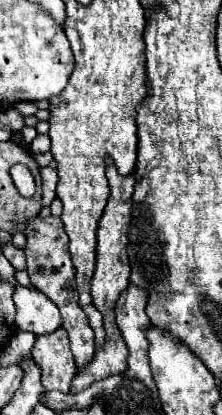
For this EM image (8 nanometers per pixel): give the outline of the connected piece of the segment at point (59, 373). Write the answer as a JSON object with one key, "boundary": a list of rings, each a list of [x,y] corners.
{"boundary":[[[57,328],[49,336],[37,336],[31,356],[41,368],[41,382],[45,390],[71,390],[71,380],[77,374],[77,366],[69,350],[65,328]]]}

